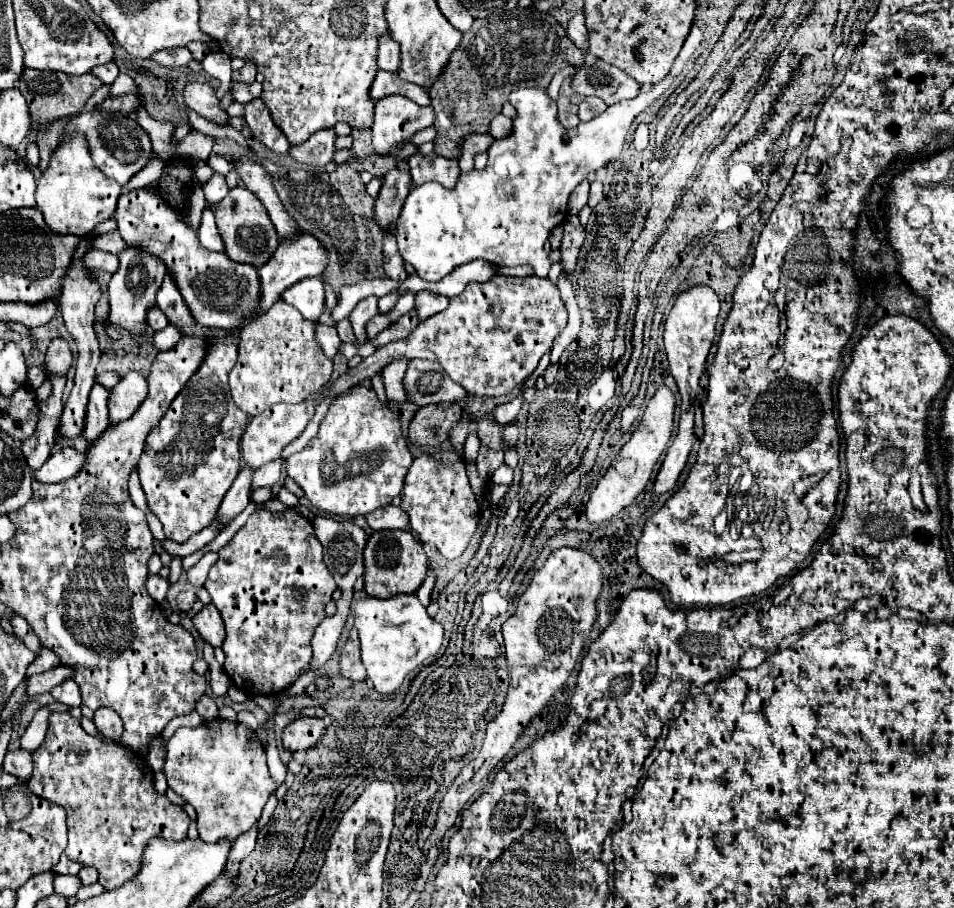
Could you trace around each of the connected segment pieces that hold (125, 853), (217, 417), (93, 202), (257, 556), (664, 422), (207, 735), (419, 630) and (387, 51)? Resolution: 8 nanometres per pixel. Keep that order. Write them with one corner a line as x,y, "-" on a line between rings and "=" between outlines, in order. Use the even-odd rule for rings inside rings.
52,714
50,728
42,746
32,752
34,772
28,780
30,792
50,802
64,806
68,818
68,846
66,856
84,866
98,870
98,882
110,890
126,880
130,880
140,870
142,850
152,836
162,836
166,840
182,840
186,836
190,818
182,806
170,804
170,800
154,790
154,772
148,768
146,760
122,744
104,742
100,736
90,736
84,732
80,722
70,714
=
168,274
164,276
156,302
166,314
168,322
174,324
184,336
200,336
208,342
200,368
174,398
158,428
148,434
138,462
142,490
150,510
162,522
166,538
184,544
192,534
200,532
216,518
220,500
240,472
242,454
238,444
246,430
248,416
236,408
228,388
228,374
238,358
238,334
192,324
192,314
188,312
188,306
184,304
174,280
-
190,462
194,464
192,470
=
76,134
68,138
56,152
52,152
48,170
38,180
36,206
42,210
44,220
52,232
86,236
96,224
114,216
120,194
120,184
104,176
94,166
84,136
=
258,510
258,512
254,512
254,514
248,518
248,522
234,534
234,538
232,538
222,550
218,550
218,560
216,560
216,564
212,564
204,588
210,592
212,604
220,610
222,620
224,620
224,624
226,624
226,638
224,638
224,644
222,644
222,650
224,650
224,654
226,654
226,662
224,662
224,666
222,666
224,672
232,678
232,682
234,682
240,690
252,692
252,694
266,694
266,696
270,696
270,694
280,694
282,690
290,688
290,686
298,680
298,676
302,674
302,670
304,670
306,666
310,666
310,662
312,662
312,646
310,646
312,634
314,634
316,626
326,618
324,608
326,608
326,604
332,600
332,592
334,592
334,588
338,588
338,586
334,586
332,574
328,572
328,568
326,568
326,564
324,564
324,560
322,560
322,544
320,544
320,540
316,540
316,534
314,534
314,528
312,528
312,522
310,522
310,520
306,520
302,514
298,514
298,512
294,512
294,510
286,510
286,512
282,512
282,514
278,514
278,512
268,512
268,510
=
660,386
656,390
656,394
650,398
644,416
638,424
638,428
632,432
630,440
622,446
622,450
616,454
616,458
612,460
608,472
600,478
600,482
596,484
596,488
590,494
590,500
586,504
586,516
590,522
600,524
604,520
610,520
612,516
616,516
622,508
630,506
632,500
646,488
652,470
660,458
660,454
664,452
670,436
672,436
672,420
674,420
674,408
676,408
676,398
670,392
668,386
=
212,720
208,724
200,724
198,728
178,728
174,736
168,740
168,754
164,764
164,774
168,786
180,794
188,804
196,810
198,832
206,842
216,842
218,838
238,838
242,832
250,830
250,826
260,818
260,812
272,792
276,792
276,784
272,782
266,766
266,752
256,736
256,732
248,730
242,724
228,720
=
396,594
386,600
380,600
380,598
358,600
354,604
354,626
358,628
362,662
366,666
368,680
380,694
392,694
414,668
420,668
420,666
432,662
444,640
444,628
428,616
426,608
420,604
420,600
414,594
=
390,32
378,40
378,68
390,72
396,72
400,68
400,44
396,46

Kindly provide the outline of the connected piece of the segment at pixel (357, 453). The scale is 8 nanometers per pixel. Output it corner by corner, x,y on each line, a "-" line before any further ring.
356,384
330,404
324,420
320,422
318,434
308,442
308,446
302,452
286,458
286,474
304,490
306,498
316,508
332,512
334,516
354,518
388,506
392,498
402,492
404,476
410,464
412,456
408,452
396,414
378,402
376,392
370,386

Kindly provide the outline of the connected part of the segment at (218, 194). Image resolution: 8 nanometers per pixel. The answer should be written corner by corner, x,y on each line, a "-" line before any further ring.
214,172
214,174
210,176
210,180
202,184
202,190
204,190
204,194
206,194
206,200
214,204
214,202
222,200
222,198
228,194
228,190
230,190
230,188
226,186
224,176
222,176
222,174
218,174
218,172

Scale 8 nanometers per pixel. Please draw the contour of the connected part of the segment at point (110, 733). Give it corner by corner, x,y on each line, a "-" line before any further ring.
98,708
94,712
94,724
100,730
102,736
110,738
110,740
120,740
122,736
122,720
116,712
112,712
112,708

